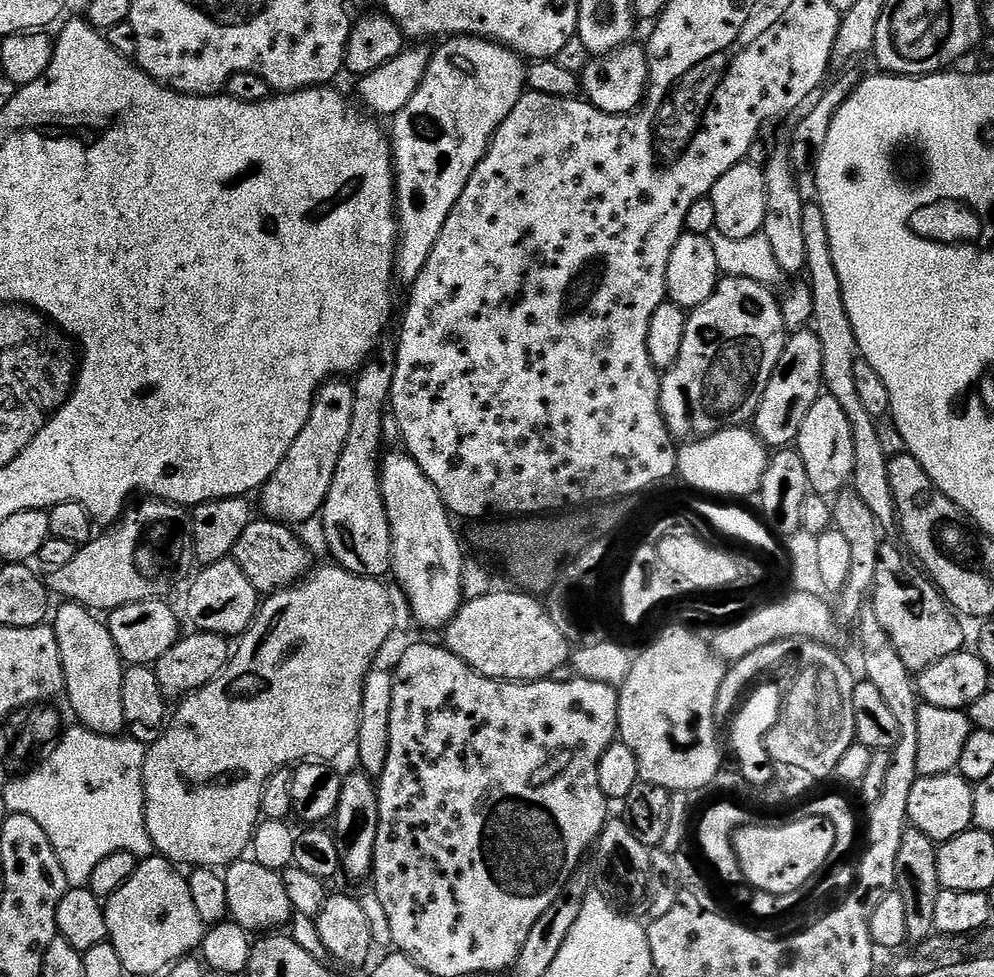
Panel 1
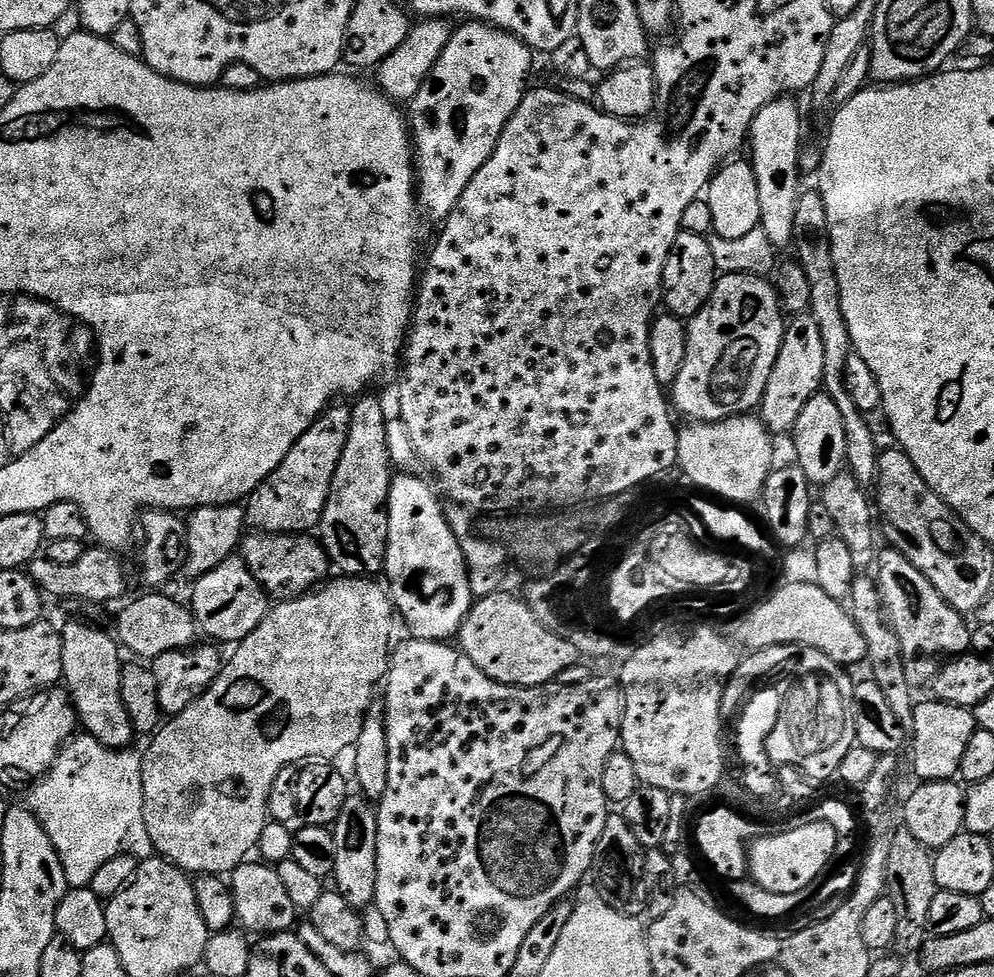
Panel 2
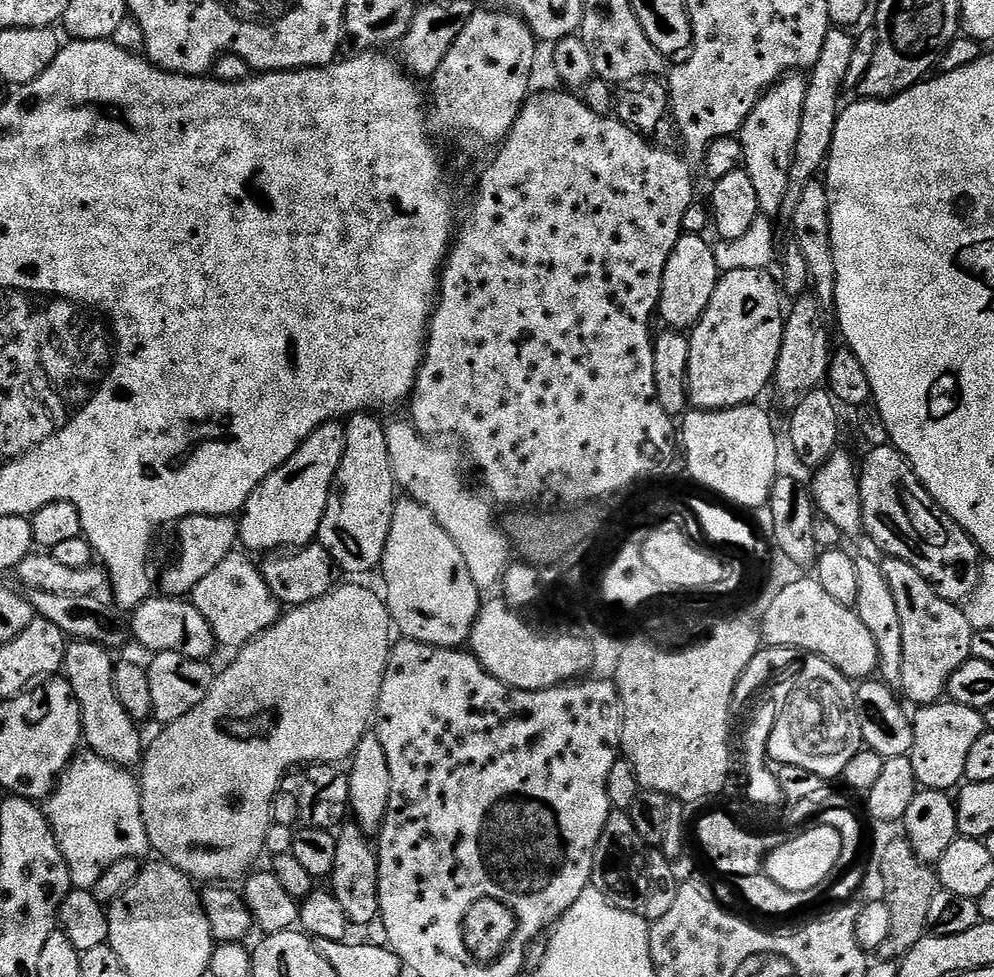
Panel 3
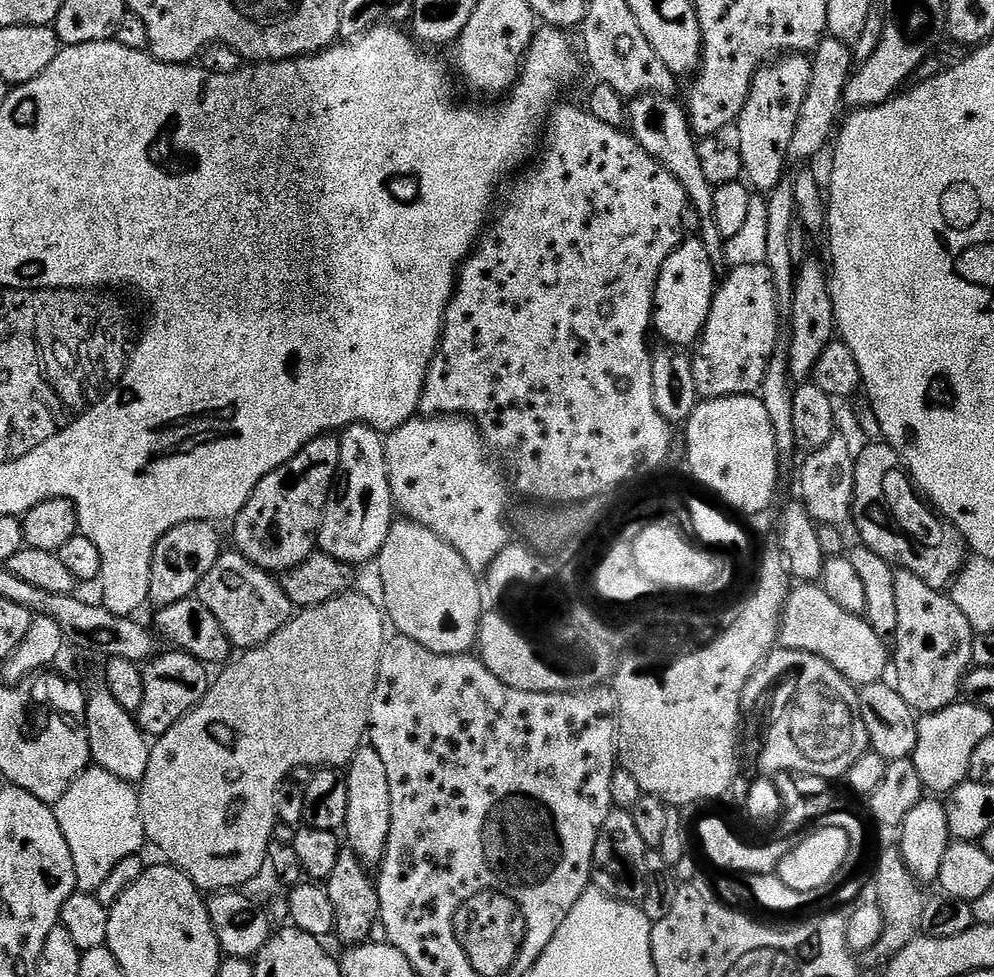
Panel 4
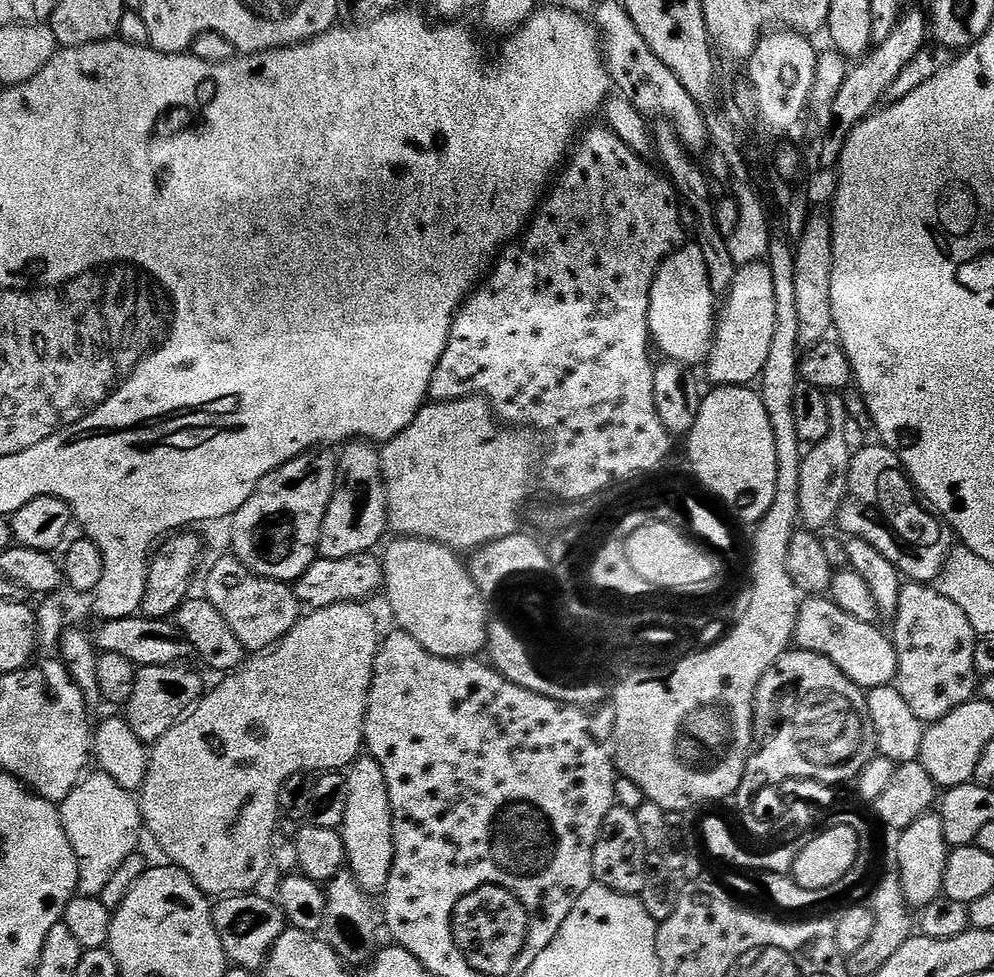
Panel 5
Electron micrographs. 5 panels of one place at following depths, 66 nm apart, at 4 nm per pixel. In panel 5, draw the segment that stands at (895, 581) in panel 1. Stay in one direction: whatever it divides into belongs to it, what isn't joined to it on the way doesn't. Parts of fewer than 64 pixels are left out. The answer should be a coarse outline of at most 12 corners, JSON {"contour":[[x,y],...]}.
{"contour":[[905,583],[894,687],[925,726],[977,695],[970,618]]}

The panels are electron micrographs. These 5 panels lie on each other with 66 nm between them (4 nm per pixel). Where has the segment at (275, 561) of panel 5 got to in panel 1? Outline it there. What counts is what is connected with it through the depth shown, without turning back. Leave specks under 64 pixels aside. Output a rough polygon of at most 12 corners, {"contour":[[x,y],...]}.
{"contour":[[352,384],[320,385],[259,489],[267,519],[321,515],[354,415]]}

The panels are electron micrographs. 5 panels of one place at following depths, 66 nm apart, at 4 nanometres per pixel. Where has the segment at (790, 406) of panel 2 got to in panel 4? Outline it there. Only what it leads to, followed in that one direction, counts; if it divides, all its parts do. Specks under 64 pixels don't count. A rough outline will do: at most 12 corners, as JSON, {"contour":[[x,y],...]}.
{"contour":[[815,258],[795,269],[791,379],[804,382],[834,338],[830,276]]}

